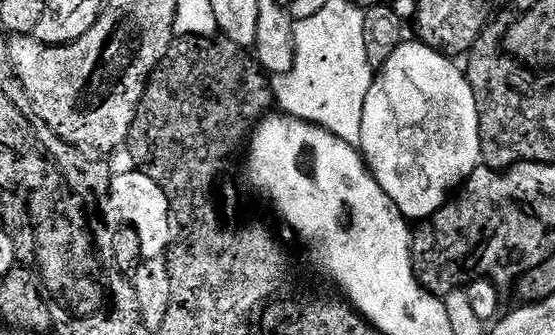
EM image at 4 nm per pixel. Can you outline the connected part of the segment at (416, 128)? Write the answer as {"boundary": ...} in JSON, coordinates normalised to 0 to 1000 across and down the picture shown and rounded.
{"boundary":[[[723,131],[690,203],[685,230],[692,233],[679,230],[672,242],[652,334],[647,433],[652,469],[688,576],[735,657],[762,657],[789,636],[816,570],[859,516],[858,493],[863,499],[868,484],[865,349],[850,257],[831,212],[827,221],[814,209],[807,221],[809,176],[795,152],[769,131],[755,134]]]}

